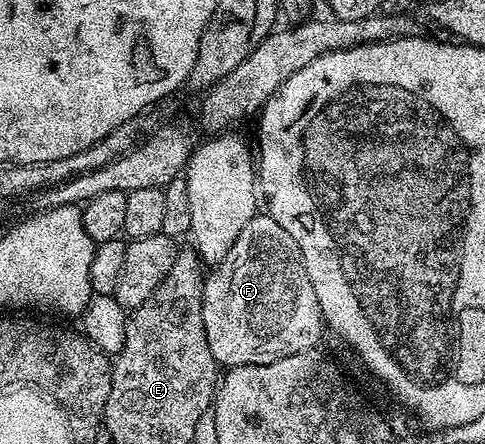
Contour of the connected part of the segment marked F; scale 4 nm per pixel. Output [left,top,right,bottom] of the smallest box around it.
[201,214,323,369]

